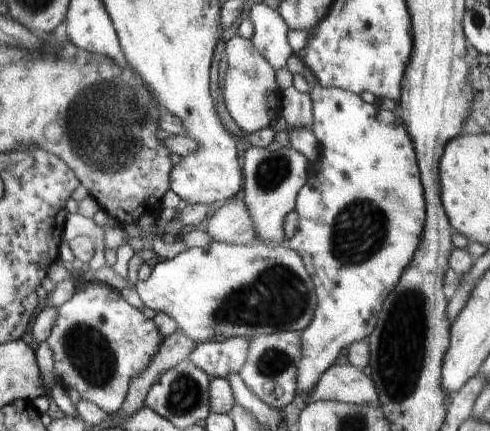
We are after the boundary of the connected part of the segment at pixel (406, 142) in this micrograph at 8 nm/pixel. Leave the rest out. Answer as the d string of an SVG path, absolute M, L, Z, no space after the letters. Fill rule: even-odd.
M319 84L312 87L310 93L313 102L313 125L311 131L317 138L318 158L312 164L309 163L309 171L306 184L298 191L295 202L295 211L299 216L296 233L289 240L286 246L293 250L305 266L305 271L310 275L316 295L316 308L312 317L312 322L299 333L301 340L301 359L296 367L296 395L307 393L312 390L319 381L320 375L329 369L340 355L341 349L349 347L352 343L363 341L365 337L369 337L377 325L377 320L382 310L384 301L390 294L390 291L399 283L400 277L406 267L410 266L414 258L416 249L420 244L424 223L425 223L425 196L421 183L421 174L416 160L413 144L410 135L406 130L404 120L402 120L398 111L384 111L378 109L375 105L365 103L360 96L355 95L347 90L339 88L324 88Z

